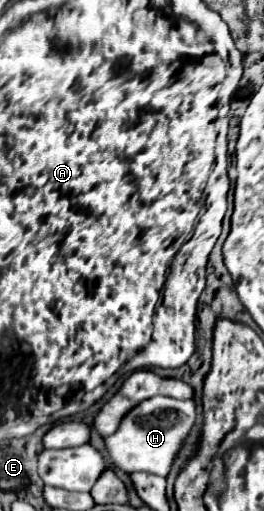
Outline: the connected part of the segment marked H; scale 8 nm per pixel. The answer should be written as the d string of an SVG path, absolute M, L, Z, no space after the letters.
M151 397L125 415L123 425L119 427L117 433L105 437L107 451L113 463L125 473L147 471L167 477L175 457L179 455L187 435L195 425L195 417L197 413L193 401L181 401L173 397Z

